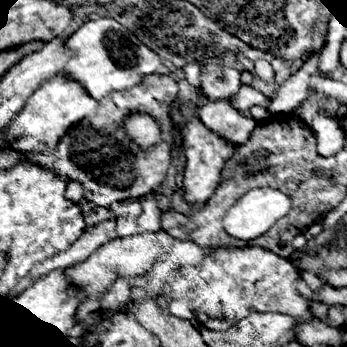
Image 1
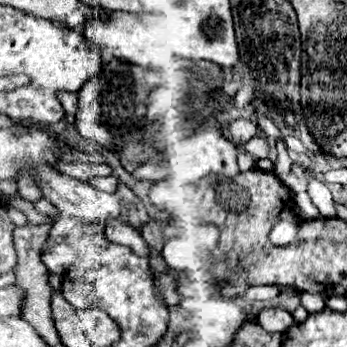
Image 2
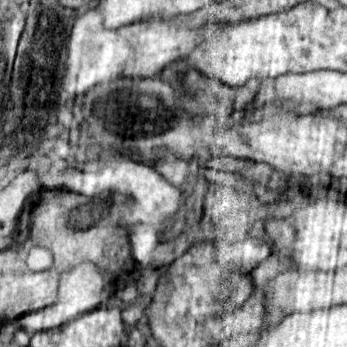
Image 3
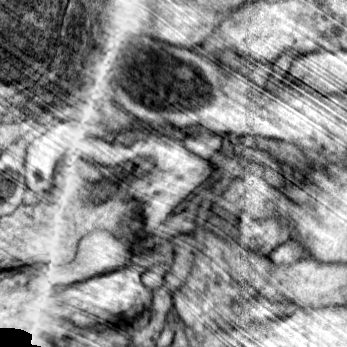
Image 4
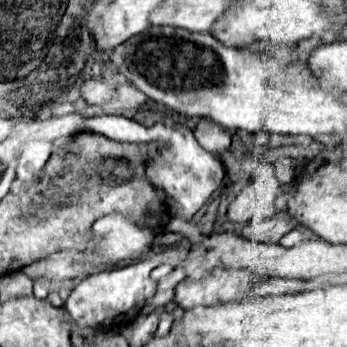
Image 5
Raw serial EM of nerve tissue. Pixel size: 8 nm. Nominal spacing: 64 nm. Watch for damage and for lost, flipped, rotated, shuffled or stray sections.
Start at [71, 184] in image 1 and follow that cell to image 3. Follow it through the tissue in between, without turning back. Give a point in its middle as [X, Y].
[243, 96]

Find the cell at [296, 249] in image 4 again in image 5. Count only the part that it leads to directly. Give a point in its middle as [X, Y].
[291, 238]

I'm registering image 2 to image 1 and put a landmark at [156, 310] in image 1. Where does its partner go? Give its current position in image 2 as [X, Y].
[31, 237]

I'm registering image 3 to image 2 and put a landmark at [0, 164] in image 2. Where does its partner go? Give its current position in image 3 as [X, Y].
[306, 160]

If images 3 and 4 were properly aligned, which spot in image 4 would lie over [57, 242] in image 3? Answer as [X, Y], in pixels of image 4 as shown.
[79, 212]

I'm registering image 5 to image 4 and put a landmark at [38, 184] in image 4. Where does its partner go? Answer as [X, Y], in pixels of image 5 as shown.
[27, 174]

